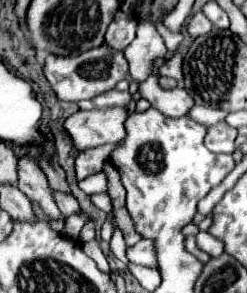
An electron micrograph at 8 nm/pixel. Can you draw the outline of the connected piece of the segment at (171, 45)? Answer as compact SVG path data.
M162 18L158 25L156 26L157 31L160 33L162 38L164 39L164 43L168 49L166 59L169 59L171 55L173 55L179 48L183 37L181 33L173 33L169 31L163 24Z

